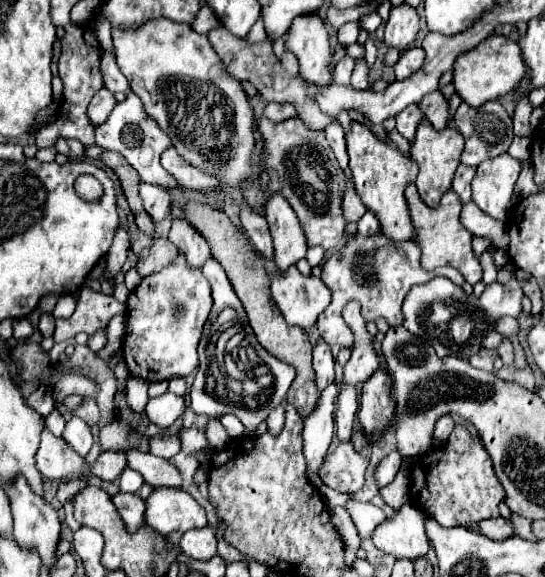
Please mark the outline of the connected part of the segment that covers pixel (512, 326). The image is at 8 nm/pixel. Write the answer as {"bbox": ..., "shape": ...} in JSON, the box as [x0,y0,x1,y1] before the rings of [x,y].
{"bbox":[494,316,521,339],"shape":[[[509,316],[499,319],[494,329],[507,339],[510,339],[512,335],[517,335],[521,331],[517,320],[515,318],[509,318]]]}

